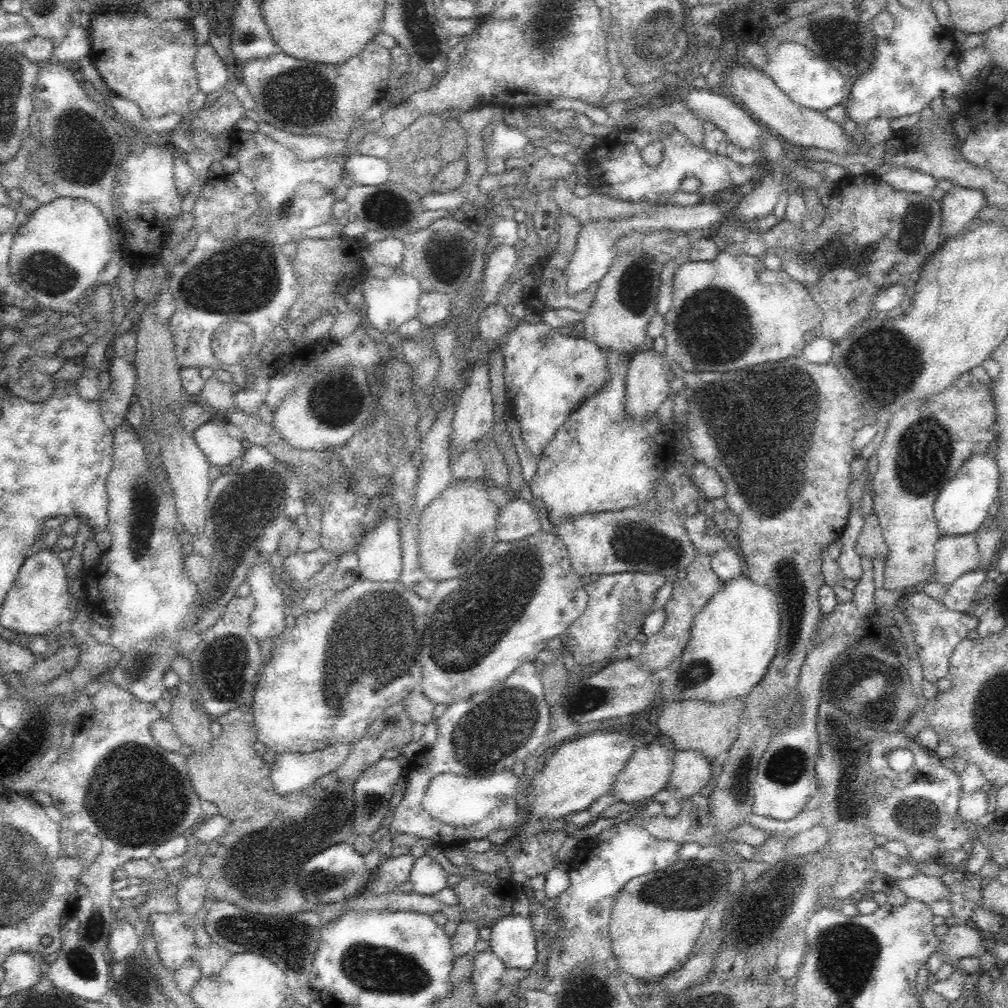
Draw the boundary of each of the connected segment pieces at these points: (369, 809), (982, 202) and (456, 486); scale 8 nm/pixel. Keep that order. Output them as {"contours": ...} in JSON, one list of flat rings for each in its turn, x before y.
{"contours":[[[382,758,370,766,354,784,354,832,357,836,371,836,381,828,390,810,394,786,402,778,404,768,398,758]],[[953,186,940,199,942,231,946,238,962,236,967,224,987,206,986,195,975,188]],[[451,479,446,490,424,508,419,516,418,556,420,568,430,580,442,582,471,571,490,554,495,540,499,508,488,499,488,480,466,482]]]}

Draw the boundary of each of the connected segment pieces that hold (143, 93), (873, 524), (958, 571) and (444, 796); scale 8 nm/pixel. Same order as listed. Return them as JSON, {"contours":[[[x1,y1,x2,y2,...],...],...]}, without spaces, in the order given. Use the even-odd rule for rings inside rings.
{"contours":[[[109,3,95,7,91,18,88,26,91,51,88,57,94,61,96,69,112,94,135,102,146,119,169,115,171,112,179,112,180,116,186,115,190,99,195,92,199,91,195,72,195,54,198,45,195,43,191,20,170,18,158,22,148,14,116,11,109,6],[165,32,170,32,170,36,166,37]],[[869,514,864,517,863,527,857,538,857,552,861,557,884,558,887,556,888,548,885,544,885,538,879,525,878,517,875,514]],[[975,533,941,536,935,548,934,580,950,586,962,574,980,567,980,552]],[[510,770,490,776,439,775,431,781,421,804,432,819,438,819,445,825,462,828,478,826,501,801,515,796,517,787,518,777]]]}

